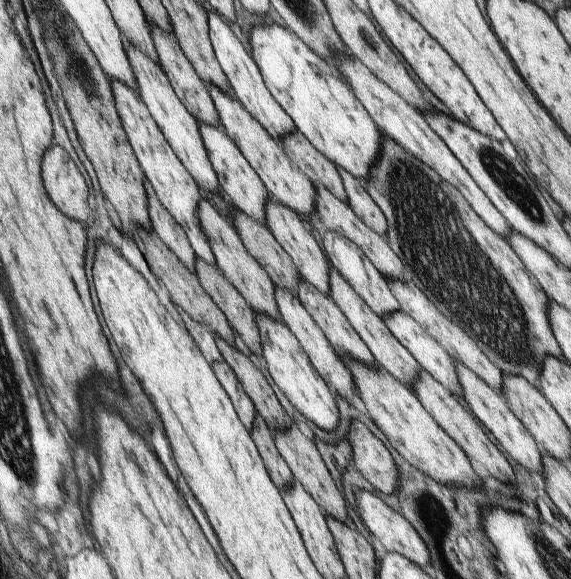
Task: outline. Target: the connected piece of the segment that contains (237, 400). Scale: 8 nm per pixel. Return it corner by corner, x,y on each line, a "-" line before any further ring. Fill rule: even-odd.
224,360
214,361
212,363
212,370
218,378
218,382
222,384
228,398
232,401
232,406
240,418
240,422
244,424
246,430
252,430
254,419
256,418
257,412
252,404
252,399
248,396
248,393
244,390
242,384
236,374
232,372
232,368
228,366
228,363

